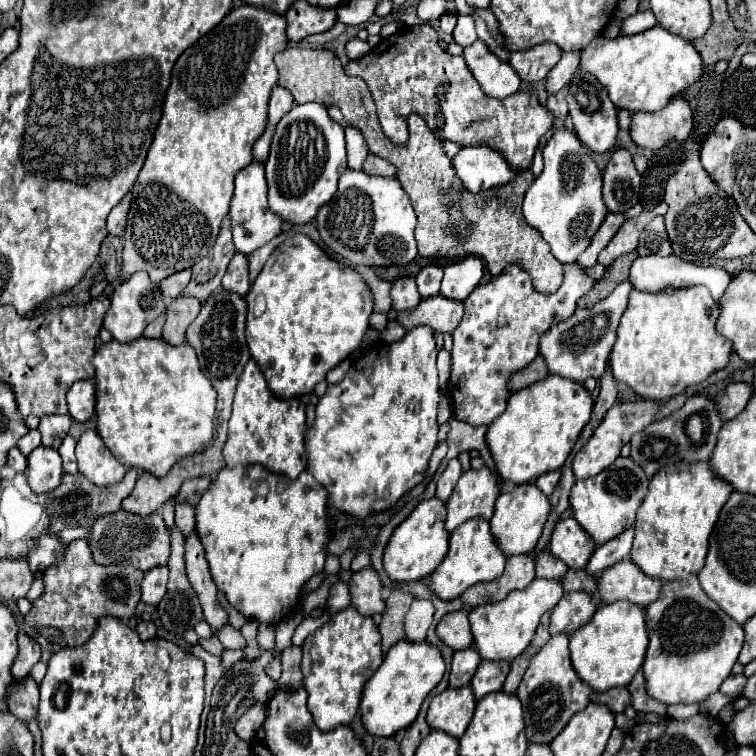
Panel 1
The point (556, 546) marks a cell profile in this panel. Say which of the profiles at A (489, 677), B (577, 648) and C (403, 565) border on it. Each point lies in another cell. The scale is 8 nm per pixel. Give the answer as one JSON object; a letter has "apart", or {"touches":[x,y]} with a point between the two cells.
{"A":"apart","B":"apart","C":"apart"}

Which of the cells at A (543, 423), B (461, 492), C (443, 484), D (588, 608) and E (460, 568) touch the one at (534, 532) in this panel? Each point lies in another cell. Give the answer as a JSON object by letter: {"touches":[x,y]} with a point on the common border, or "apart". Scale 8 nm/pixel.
{"A":{"touches":[524,483]},"B":{"touches":[493,507]},"C":"apart","D":"apart","E":{"touches":[495,541]}}

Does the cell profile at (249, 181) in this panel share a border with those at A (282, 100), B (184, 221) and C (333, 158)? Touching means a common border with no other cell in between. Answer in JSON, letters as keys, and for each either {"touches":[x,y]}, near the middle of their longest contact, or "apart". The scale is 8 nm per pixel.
{"A":"apart","B":{"touches":[233,186]},"C":{"touches":[267,197]}}

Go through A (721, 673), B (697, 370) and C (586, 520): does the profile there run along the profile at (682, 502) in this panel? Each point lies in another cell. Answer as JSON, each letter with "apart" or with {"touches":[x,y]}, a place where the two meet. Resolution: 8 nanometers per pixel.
{"A":{"touches":[679,579]},"B":"apart","C":{"touches":[641,503]}}

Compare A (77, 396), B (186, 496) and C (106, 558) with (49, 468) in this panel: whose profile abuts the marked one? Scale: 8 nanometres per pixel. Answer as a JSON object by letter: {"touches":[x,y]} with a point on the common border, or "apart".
{"A":"apart","B":"apart","C":"apart"}

